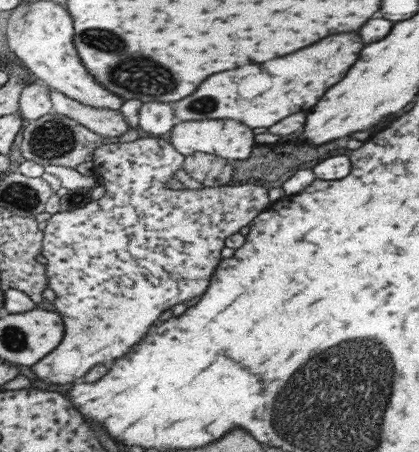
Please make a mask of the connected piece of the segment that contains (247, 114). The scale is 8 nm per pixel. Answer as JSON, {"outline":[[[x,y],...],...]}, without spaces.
{"outline":[[[357,32],[327,36],[283,58],[273,58],[257,66],[249,64],[237,70],[217,72],[205,78],[193,94],[170,103],[170,106],[173,106],[173,114],[179,122],[231,118],[249,128],[267,128],[289,114],[309,110],[329,86],[337,84],[345,76],[347,68],[357,60],[361,46],[363,44]]]}

